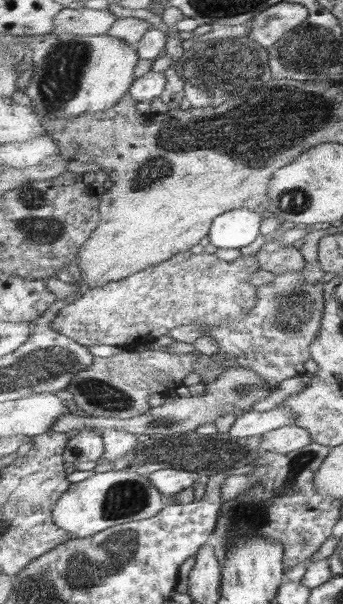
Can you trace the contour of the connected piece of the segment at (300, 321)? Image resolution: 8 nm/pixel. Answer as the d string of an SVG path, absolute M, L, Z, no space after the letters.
M305 269L298 272L288 272L276 275L272 283L257 288L257 304L247 315L233 319L222 325L202 325L203 335L215 338L220 348L216 353L227 354L226 360L220 366L210 367L211 355L199 353L196 373L201 381L208 385L230 368L247 367L257 371L269 386L275 390L284 379L306 373L306 361L312 360L311 345L319 336L323 326L323 313L326 298L324 288L326 283L308 282L304 278Z

